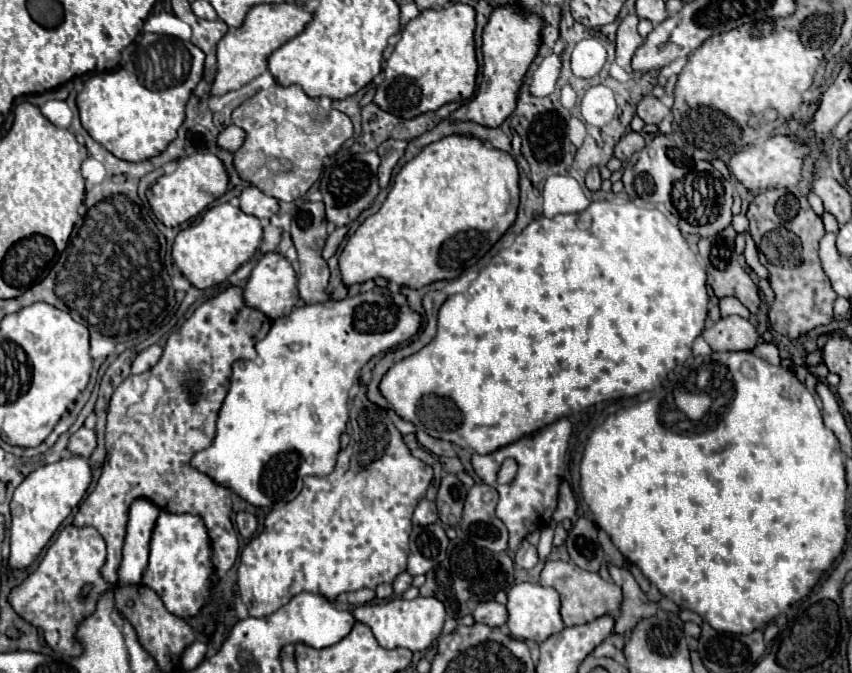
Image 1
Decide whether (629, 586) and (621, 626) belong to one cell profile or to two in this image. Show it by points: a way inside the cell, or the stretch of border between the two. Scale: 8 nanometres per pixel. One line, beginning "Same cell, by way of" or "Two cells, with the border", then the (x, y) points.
Same cell, by way of (630, 606)

